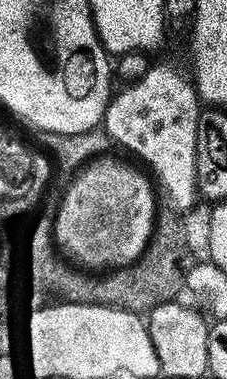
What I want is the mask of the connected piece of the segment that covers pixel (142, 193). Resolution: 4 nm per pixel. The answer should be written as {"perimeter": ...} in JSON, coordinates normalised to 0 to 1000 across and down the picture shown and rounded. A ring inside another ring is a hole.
{"perimeter":[[[445,412],[396,422],[317,467],[326,475],[251,549],[247,575],[233,575],[233,612],[273,646],[295,644],[366,686],[370,704],[454,712],[559,702],[595,691],[661,646],[687,594],[683,512],[656,480],[661,467],[634,459],[542,427],[489,420],[489,412]]]}

